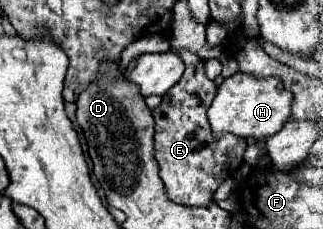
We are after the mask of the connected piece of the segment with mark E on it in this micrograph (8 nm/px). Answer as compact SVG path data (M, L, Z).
M185 48L179 50L177 54L185 62L185 72L183 72L181 80L163 96L163 102L159 104L159 108L153 110L155 156L157 156L157 162L161 166L161 180L165 182L169 200L183 204L183 206L207 206L209 202L213 202L215 190L241 168L247 142L243 138L233 136L233 134L213 134L211 132L211 126L207 122L207 108L211 106L217 88L205 74L205 64L203 64L205 60L199 58L195 52L185 50Z

